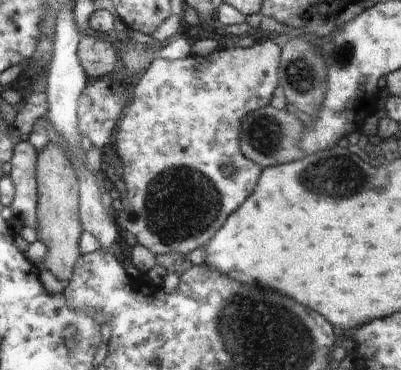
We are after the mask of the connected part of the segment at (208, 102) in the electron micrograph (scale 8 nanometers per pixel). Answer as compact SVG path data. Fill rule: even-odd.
M267 37L259 39L252 47L243 48L223 48L218 47L208 57L199 57L192 53L185 59L169 61L162 57L157 57L150 63L146 73L138 79L136 87L132 88L132 102L127 106L125 117L120 121L119 129L116 131L115 153L118 159L124 164L123 181L126 183L126 198L123 201L122 212L115 215L116 225L121 231L131 233L138 240L138 244L151 251L155 256L170 253L173 256L180 255L186 257L191 252L196 251L196 247L206 246L214 239L214 236L221 228L224 221L254 192L263 167L244 157L238 144L238 129L240 121L248 113L259 108L264 108L270 104L270 97L274 93L279 83L278 77L278 57L280 57L280 47ZM225 164L231 165L231 173L223 171Z

